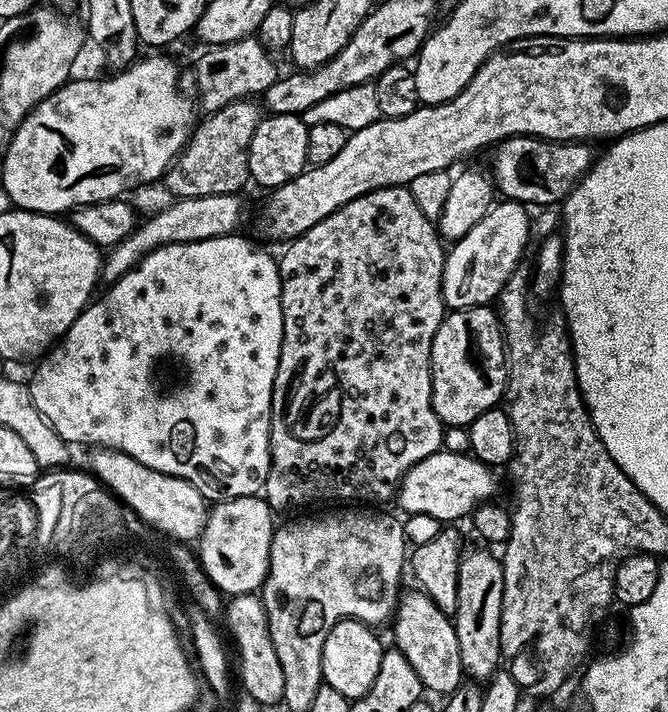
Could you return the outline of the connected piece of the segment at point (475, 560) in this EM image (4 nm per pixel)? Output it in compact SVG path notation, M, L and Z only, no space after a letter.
M487 547L465 551L456 573L456 610L454 627L458 638L464 676L472 682L487 682L501 667L500 619L504 593L504 565L499 555L491 556Z

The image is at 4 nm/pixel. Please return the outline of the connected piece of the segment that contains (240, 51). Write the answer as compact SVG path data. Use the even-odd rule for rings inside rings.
M259 39L235 40L232 44L217 44L196 64L196 80L200 83L198 104L205 113L222 110L222 106L236 100L259 97L278 79L273 53ZM204 107L204 108L203 108Z

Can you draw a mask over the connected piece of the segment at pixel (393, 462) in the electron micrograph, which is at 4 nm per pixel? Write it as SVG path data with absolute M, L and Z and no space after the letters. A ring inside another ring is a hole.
M401 186L398 188L379 188L373 192L367 192L365 196L354 198L346 202L334 214L322 218L322 222L315 224L310 230L306 230L302 235L296 237L287 245L284 257L279 257L280 266L280 297L282 298L282 322L284 323L284 333L282 334L282 346L280 347L280 357L278 358L278 370L274 378L274 390L272 391L272 461L268 467L268 477L264 483L263 497L273 510L280 508L304 508L307 504L316 504L319 500L361 500L361 505L376 506L379 500L391 501L398 491L400 479L409 472L422 458L430 458L430 454L441 451L444 443L444 429L446 425L434 414L432 405L432 359L430 350L434 346L434 334L438 334L438 326L444 321L446 315L446 305L442 290L442 270L444 269L444 257L446 255L445 245L442 243L442 237L438 231L437 225L418 208L418 203L414 202L409 189Z

